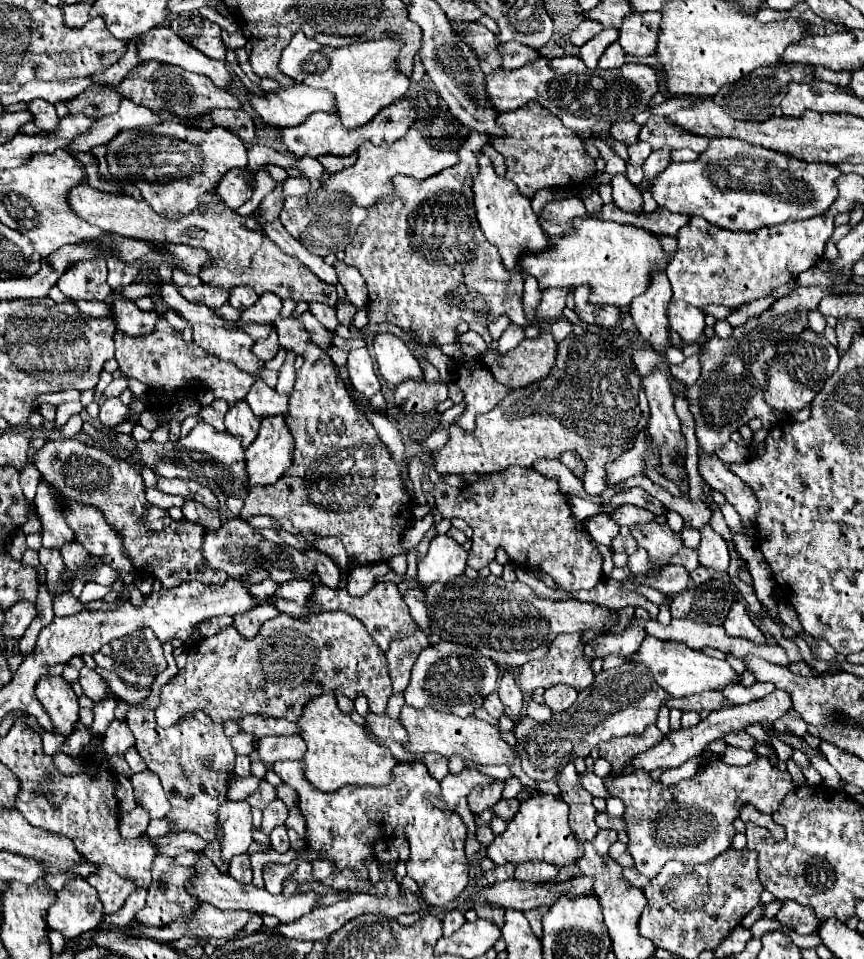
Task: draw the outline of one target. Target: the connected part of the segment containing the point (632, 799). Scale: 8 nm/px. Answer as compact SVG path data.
M757 755L757 759L745 767L727 765L717 757L711 765L703 765L695 777L665 787L647 771L635 771L633 775L615 779L605 777L603 785L611 797L619 797L625 803L623 821L627 823L629 853L635 861L635 869L649 879L653 879L667 861L705 863L725 853L735 835L731 823L739 817L745 803L773 815L783 797L793 789L789 771L773 769L763 755Z

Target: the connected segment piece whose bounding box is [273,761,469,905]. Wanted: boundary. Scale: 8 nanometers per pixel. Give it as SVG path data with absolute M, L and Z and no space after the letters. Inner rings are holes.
M281 761L275 763L275 773L293 787L299 795L299 809L307 821L309 847L323 851L327 859L335 861L337 875L341 869L349 867L359 877L367 877L369 871L363 859L371 859L371 845L381 837L393 835L395 829L405 829L409 841L409 861L406 863L407 875L419 885L423 899L433 905L445 905L453 901L467 885L469 865L465 859L465 837L467 827L457 813L445 813L435 809L425 795L440 793L440 785L430 776L426 765L421 761L399 762L393 769L393 779L383 787L343 787L333 793L315 791L301 771L301 761ZM399 789L407 789L407 799L399 797Z

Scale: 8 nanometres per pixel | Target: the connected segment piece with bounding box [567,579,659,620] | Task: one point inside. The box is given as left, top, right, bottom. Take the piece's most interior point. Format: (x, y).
(607, 592)

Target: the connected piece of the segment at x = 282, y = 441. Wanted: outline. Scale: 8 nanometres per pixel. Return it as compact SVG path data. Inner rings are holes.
M283 415L265 417L257 439L245 451L245 487L273 485L291 465L293 437L285 425Z

